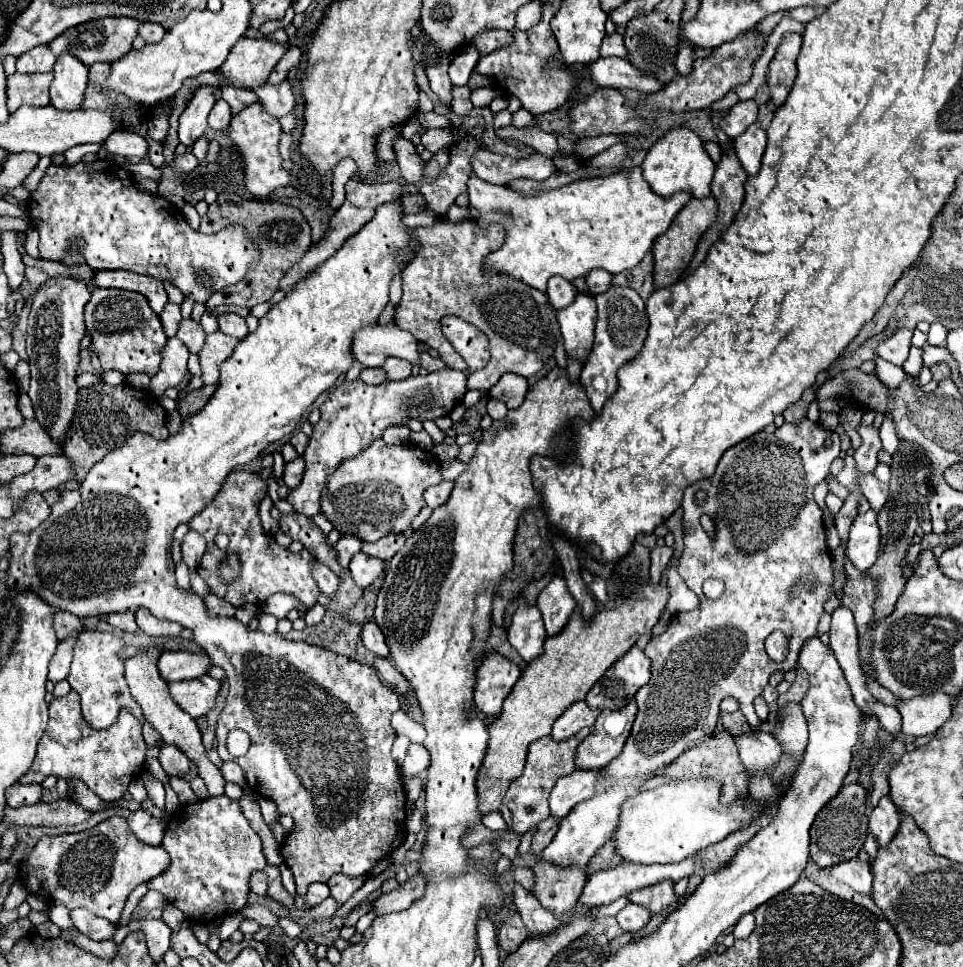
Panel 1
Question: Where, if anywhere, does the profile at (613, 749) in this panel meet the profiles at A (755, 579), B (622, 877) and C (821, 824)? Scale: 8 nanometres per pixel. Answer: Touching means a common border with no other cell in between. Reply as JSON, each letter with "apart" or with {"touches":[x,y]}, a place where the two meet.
{"A":{"touches":[629,733]},"B":"apart","C":"apart"}

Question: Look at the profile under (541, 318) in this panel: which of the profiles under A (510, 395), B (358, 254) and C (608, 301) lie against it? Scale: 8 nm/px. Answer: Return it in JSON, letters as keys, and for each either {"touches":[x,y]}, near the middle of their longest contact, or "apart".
{"A":{"touches":[509,372]},"B":{"touches":[411,241]},"C":"apart"}

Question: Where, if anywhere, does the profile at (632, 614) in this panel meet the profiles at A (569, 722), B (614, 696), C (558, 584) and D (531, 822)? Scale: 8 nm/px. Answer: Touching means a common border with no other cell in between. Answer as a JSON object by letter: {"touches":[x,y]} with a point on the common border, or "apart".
{"A":{"touches":[563,712]},"B":{"touches":[606,670]},"C":{"touches":[564,626]},"D":{"touches":[523,767]}}

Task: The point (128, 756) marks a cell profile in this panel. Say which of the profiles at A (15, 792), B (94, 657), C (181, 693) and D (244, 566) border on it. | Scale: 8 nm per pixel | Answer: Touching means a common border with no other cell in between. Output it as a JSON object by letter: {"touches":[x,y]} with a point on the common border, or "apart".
{"A":{"touches":[29,783]},"B":{"touches":[108,726]},"C":"apart","D":"apart"}

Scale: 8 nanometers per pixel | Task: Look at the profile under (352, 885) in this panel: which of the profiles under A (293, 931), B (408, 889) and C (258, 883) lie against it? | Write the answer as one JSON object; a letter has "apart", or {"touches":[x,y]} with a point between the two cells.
{"A":"apart","B":"apart","C":"apart"}

